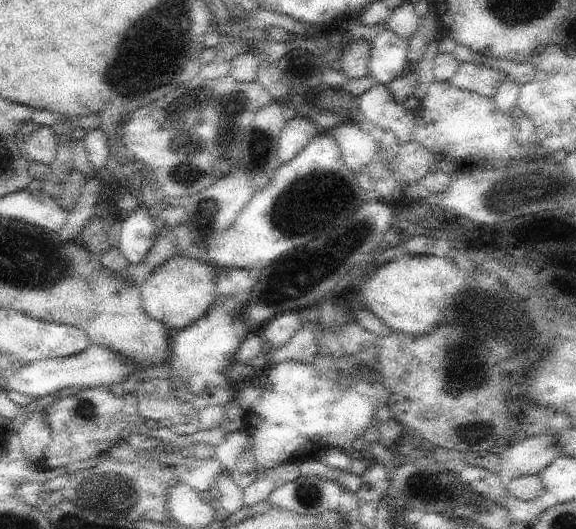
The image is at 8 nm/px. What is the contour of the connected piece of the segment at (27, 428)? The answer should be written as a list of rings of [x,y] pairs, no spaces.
[[[36,399],[23,408],[29,411],[30,418],[22,424],[20,431],[23,454],[32,463],[40,463],[45,456],[45,451],[53,442],[51,427],[48,425],[44,410],[37,411],[35,405],[40,399]]]

